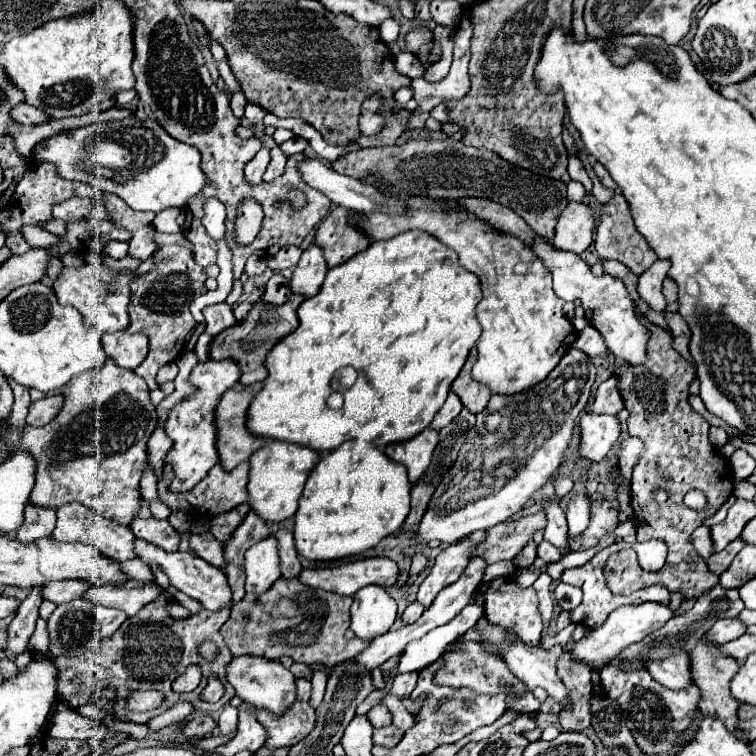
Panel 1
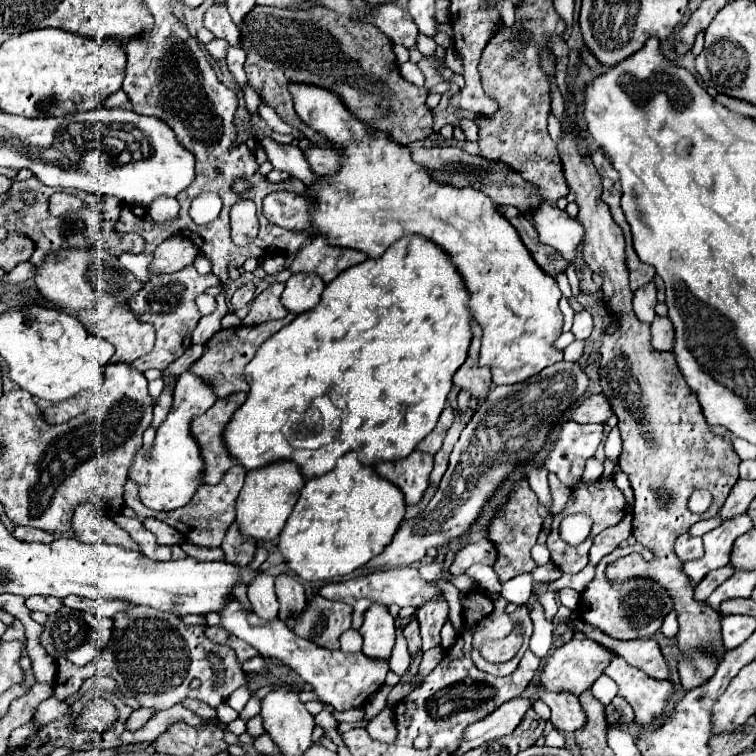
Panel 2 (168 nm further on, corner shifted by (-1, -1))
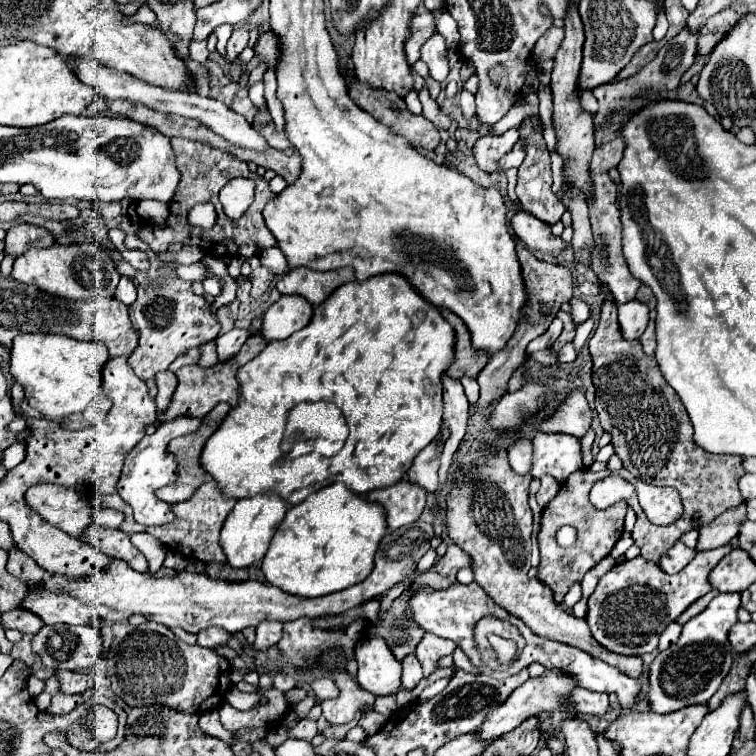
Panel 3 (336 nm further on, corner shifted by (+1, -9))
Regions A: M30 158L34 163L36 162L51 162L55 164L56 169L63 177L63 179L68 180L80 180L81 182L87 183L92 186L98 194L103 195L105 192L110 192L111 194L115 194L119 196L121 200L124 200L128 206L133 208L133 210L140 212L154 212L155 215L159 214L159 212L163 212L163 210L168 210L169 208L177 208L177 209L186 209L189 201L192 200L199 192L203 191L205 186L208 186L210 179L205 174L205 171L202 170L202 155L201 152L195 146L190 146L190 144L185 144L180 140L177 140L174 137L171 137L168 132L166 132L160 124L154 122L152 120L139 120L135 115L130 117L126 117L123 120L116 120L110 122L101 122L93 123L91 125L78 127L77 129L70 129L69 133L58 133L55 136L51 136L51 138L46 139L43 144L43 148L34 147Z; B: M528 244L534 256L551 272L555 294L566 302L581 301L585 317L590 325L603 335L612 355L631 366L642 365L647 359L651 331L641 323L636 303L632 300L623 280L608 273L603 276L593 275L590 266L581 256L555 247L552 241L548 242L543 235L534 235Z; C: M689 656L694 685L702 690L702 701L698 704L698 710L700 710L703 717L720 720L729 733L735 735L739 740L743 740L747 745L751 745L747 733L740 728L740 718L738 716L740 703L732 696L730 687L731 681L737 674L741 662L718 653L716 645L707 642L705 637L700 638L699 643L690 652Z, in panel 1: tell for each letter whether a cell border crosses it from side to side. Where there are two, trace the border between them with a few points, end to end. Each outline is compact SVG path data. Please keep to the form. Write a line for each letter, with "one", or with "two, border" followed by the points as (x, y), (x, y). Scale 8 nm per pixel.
A: one
B: one
C: one

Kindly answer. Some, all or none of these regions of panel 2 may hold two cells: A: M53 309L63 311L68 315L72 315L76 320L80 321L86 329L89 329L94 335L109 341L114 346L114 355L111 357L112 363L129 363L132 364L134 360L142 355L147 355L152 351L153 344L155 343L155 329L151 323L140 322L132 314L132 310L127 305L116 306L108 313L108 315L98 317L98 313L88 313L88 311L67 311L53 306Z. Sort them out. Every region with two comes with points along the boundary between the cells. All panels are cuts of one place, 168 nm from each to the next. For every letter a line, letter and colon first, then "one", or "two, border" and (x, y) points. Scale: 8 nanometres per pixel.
A: one

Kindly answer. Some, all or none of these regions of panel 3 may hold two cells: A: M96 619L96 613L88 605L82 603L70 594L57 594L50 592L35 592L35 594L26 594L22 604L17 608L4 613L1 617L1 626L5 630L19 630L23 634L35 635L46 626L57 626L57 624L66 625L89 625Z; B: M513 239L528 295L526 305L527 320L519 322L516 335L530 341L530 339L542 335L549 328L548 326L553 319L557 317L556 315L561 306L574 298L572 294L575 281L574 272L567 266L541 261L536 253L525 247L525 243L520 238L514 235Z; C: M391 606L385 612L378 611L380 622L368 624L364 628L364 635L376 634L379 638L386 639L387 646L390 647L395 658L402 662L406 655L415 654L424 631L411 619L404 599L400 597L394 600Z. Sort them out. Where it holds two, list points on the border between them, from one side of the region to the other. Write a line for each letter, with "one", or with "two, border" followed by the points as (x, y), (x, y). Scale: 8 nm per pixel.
A: two, border (19, 605), (31, 610), (45, 623)
B: one
C: one

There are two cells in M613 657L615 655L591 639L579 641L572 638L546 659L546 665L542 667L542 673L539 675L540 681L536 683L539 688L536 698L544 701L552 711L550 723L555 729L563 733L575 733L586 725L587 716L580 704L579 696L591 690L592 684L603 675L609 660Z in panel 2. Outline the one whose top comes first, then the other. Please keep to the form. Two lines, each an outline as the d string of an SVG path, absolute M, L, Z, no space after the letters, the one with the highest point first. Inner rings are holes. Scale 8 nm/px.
M572 638L546 659L546 665L542 667L542 673L539 675L540 681L536 685L541 690L556 694L565 692L565 694L574 694L575 698L579 698L585 694L585 691L591 690L592 684L603 675L609 660L613 657L615 655L591 639L586 638L579 641Z
M539 689L536 698L544 701L552 711L550 723L555 729L563 733L575 733L586 725L586 713L579 698L575 698L574 694L565 694L565 692L556 694Z

